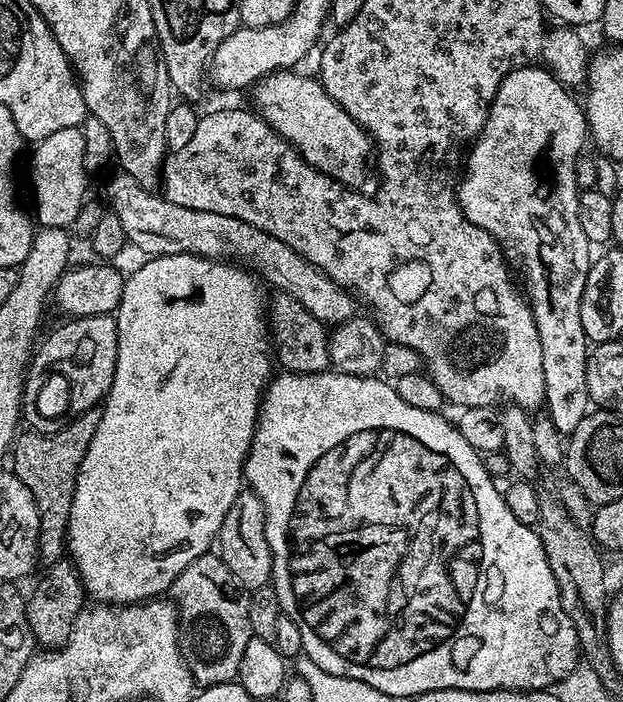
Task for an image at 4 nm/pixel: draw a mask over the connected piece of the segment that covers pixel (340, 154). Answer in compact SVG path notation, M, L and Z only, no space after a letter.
M300 70L272 72L257 80L255 111L265 120L277 136L281 136L303 156L306 163L325 172L332 179L357 190L363 189L368 180L368 159L373 159L372 137L326 90L319 79L303 76Z

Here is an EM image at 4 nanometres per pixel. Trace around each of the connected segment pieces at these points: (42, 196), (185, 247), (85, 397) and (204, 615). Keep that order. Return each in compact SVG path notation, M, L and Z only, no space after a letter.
M79 127L56 131L50 138L39 141L35 145L36 153L32 156L32 188L36 191L36 208L34 216L40 228L71 229L76 223L84 201L89 199L88 175L90 169L84 160L84 139Z
M120 170L117 173L108 184L106 204L122 221L122 230L126 230L128 244L145 252L145 257L189 252L195 256L205 256L208 260L232 262L240 258L236 256L245 256L257 276L269 285L272 283L281 293L302 302L302 306L306 306L306 310L310 310L310 314L314 314L314 318L318 318L326 326L345 323L357 315L357 301L353 293L335 284L318 266L286 246L286 242L274 238L269 232L241 224L238 218L230 214L210 214L210 210L190 210L186 206L178 206L159 191L151 192L148 189L151 187L133 178L129 172Z
M115 315L78 316L63 321L48 337L39 341L28 367L27 383L39 386L53 373L64 375L71 384L71 411L79 414L99 409L114 382L118 362L118 334Z
M205 554L194 558L194 562L190 562L190 566L186 566L186 570L178 574L178 578L174 578L170 599L180 617L180 646L184 660L197 685L211 686L235 681L240 674L246 642L250 642L253 633L250 624L249 593L236 581L226 562L222 562L218 554Z

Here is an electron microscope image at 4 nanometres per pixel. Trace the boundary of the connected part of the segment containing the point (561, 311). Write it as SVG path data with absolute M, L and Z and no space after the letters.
M529 66L527 68L515 68L500 83L498 94L494 96L494 102L488 111L488 118L484 123L484 129L480 135L475 137L471 145L472 154L466 158L466 172L468 168L468 177L458 186L458 199L460 208L463 209L464 215L472 224L489 232L500 243L500 248L504 251L509 265L520 267L520 272L524 275L523 287L526 289L526 299L532 305L532 317L538 326L538 334L542 342L542 370L546 378L546 390L544 391L544 404L548 412L547 419L554 422L554 426L561 434L570 434L578 430L578 422L586 418L590 411L590 401L588 398L588 387L586 386L586 370L588 369L588 357L590 355L590 341L586 338L586 330L582 330L582 290L586 286L588 269L590 267L590 245L586 238L586 233L582 230L582 218L578 218L578 202L582 189L576 181L576 163L580 160L584 148L584 136L589 135L588 117L585 109L572 96L565 85L561 84L547 68L543 66Z

